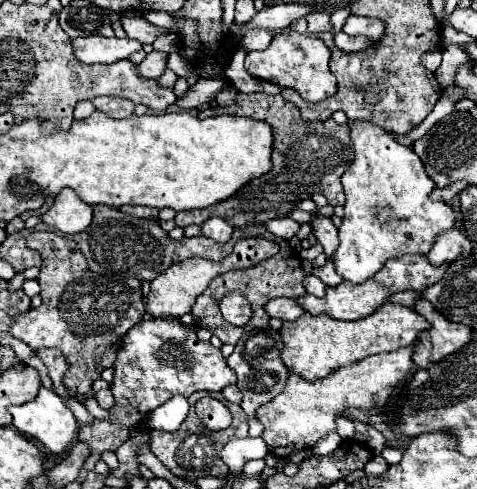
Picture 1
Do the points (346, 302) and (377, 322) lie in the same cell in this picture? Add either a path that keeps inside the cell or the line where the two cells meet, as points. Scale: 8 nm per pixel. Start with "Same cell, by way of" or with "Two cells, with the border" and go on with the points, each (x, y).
Two cells, with the border (307, 312), (310, 315), (325, 313), (334, 319), (353, 321), (372, 315), (380, 307), (383, 307), (384, 303), (388, 302)

